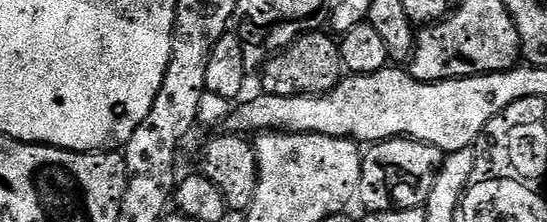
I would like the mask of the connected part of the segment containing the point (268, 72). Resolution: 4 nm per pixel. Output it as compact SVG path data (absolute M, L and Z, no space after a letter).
M317 31L303 34L287 49L269 57L262 67L263 73L263 92L292 97L295 93L327 93L340 84L346 70L340 54L339 40L327 32Z

